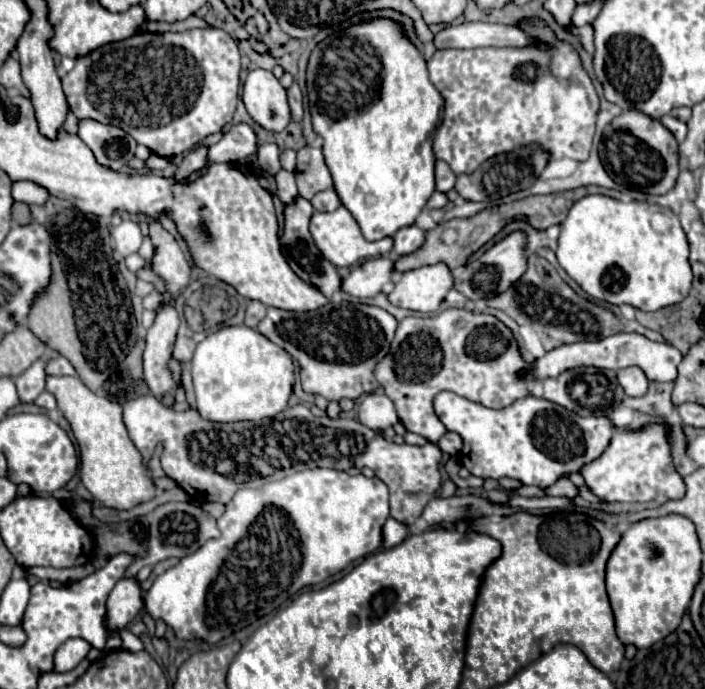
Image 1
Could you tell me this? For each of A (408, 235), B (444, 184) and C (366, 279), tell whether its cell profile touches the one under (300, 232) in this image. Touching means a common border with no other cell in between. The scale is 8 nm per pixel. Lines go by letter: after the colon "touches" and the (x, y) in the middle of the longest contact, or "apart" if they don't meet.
A: apart
B: apart
C: touches (341, 284)

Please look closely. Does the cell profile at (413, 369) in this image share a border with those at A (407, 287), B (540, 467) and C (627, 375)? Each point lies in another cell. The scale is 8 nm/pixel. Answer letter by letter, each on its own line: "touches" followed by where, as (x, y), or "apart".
A: touches (426, 314)
B: touches (479, 402)
C: apart

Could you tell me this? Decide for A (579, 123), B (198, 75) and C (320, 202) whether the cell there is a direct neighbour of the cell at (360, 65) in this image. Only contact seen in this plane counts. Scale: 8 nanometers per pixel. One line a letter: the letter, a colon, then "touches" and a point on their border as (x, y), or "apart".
A: touches (441, 108)
B: apart
C: touches (337, 195)

